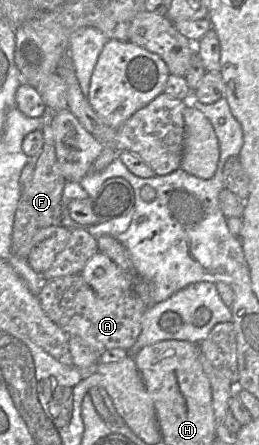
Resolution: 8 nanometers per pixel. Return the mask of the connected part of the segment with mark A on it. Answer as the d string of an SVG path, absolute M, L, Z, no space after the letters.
M78 274L43 280L38 295L47 316L68 336L84 340L98 354L109 349L129 350L141 332L146 306L134 292L118 296L99 296Z

